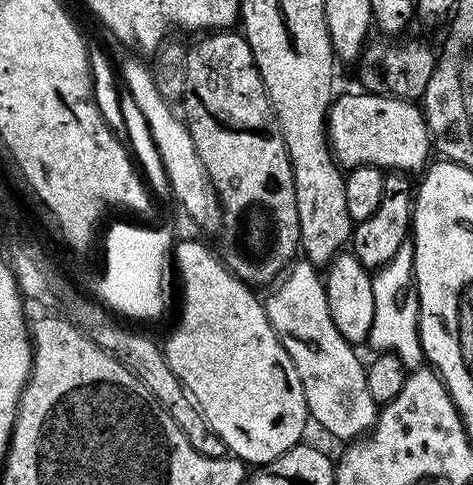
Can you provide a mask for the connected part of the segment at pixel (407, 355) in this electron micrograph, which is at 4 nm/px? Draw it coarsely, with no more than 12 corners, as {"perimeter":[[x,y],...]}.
{"perimeter":[[410,242],[372,278],[369,343],[422,366]]}

